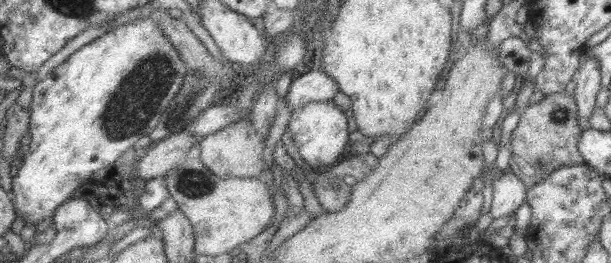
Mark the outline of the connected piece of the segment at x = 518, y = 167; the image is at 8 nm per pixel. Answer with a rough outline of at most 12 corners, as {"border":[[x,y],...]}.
{"border":[[544,96],[520,112],[509,165],[532,187],[579,152],[574,96]]}

